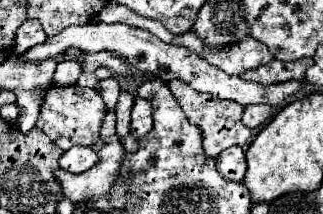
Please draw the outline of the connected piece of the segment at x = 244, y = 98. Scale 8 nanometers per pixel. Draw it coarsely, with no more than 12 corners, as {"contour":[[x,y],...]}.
{"contour":[[128,24],[64,28],[24,62],[66,48],[114,52],[164,82],[238,104],[278,106],[302,82],[262,86]]}

